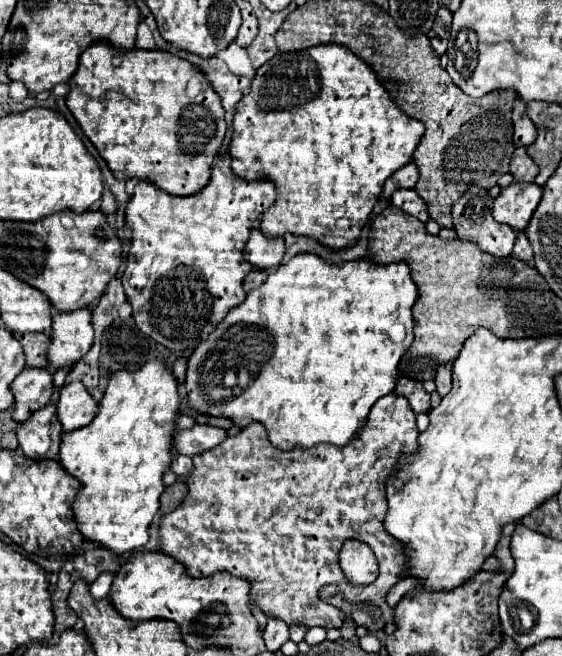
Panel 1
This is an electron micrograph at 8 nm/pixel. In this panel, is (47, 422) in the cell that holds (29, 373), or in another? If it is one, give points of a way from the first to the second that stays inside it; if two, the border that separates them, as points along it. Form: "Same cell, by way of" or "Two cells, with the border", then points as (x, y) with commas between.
Two cells, with the border (19, 423), (26, 422), (31, 417), (31, 414), (34, 414), (37, 410), (44, 408), (45, 406), (47, 406), (48, 403), (52, 403), (54, 401)

